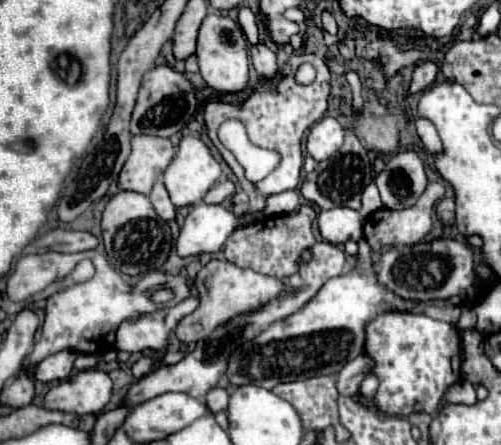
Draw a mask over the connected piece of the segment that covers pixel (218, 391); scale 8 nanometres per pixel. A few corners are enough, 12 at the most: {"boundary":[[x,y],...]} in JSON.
{"boundary":[[223,388],[207,394],[207,408],[213,414],[227,410],[229,396]]}

